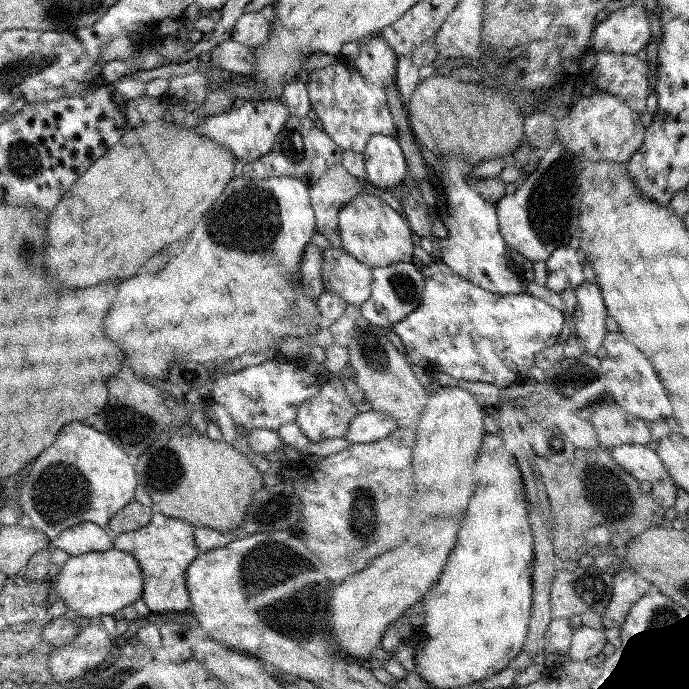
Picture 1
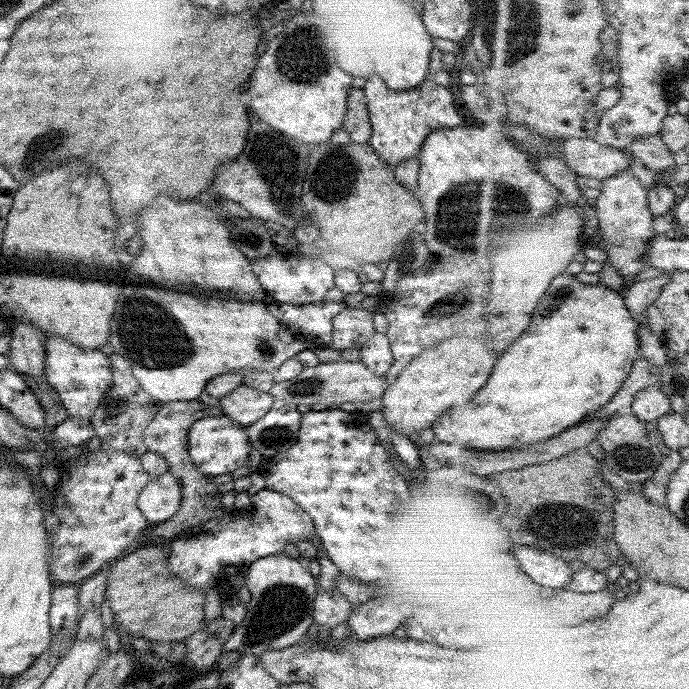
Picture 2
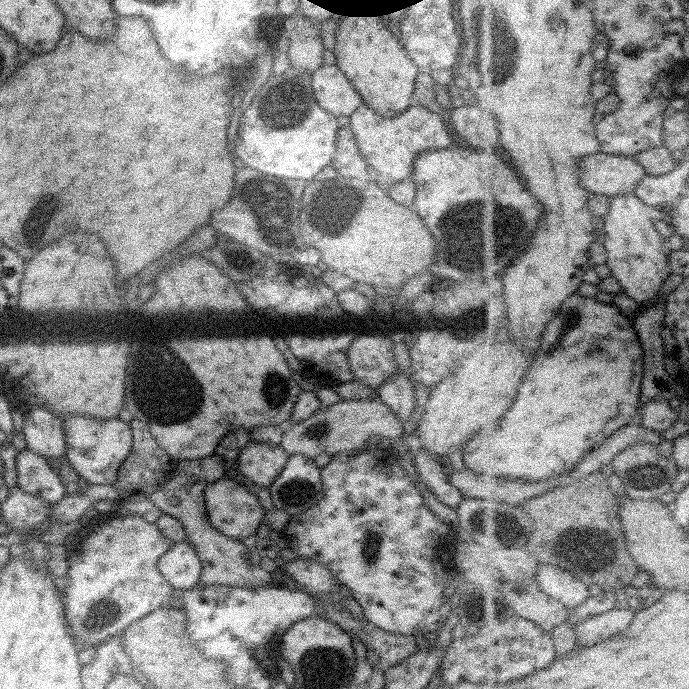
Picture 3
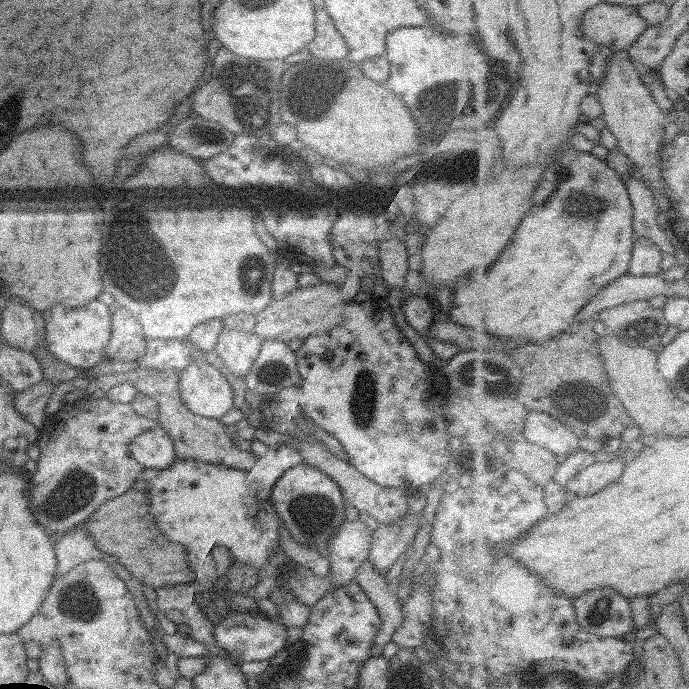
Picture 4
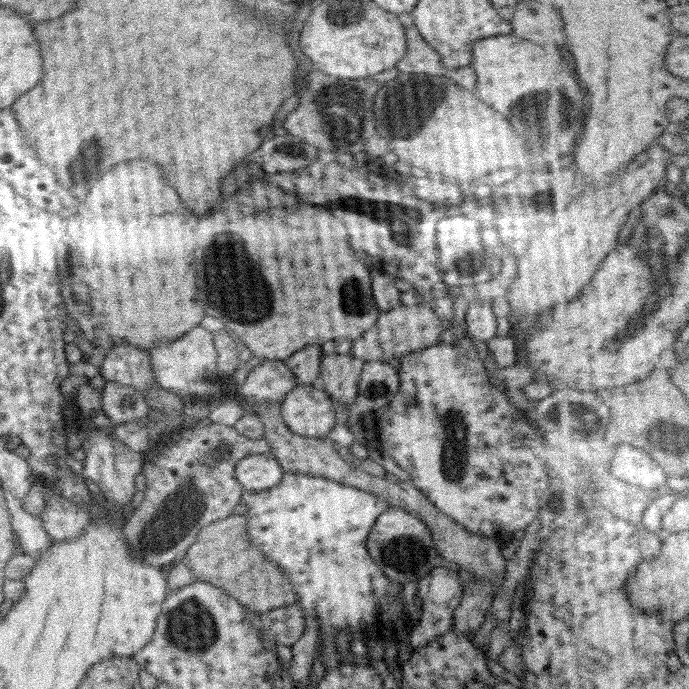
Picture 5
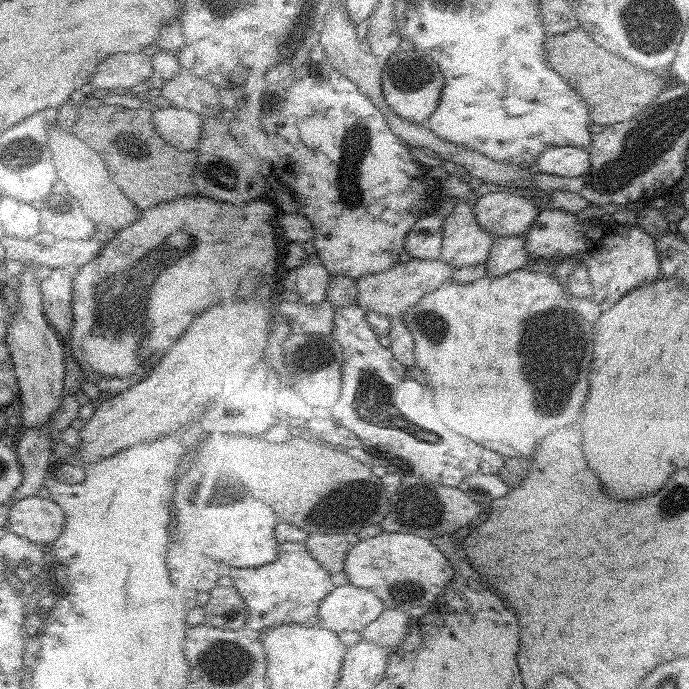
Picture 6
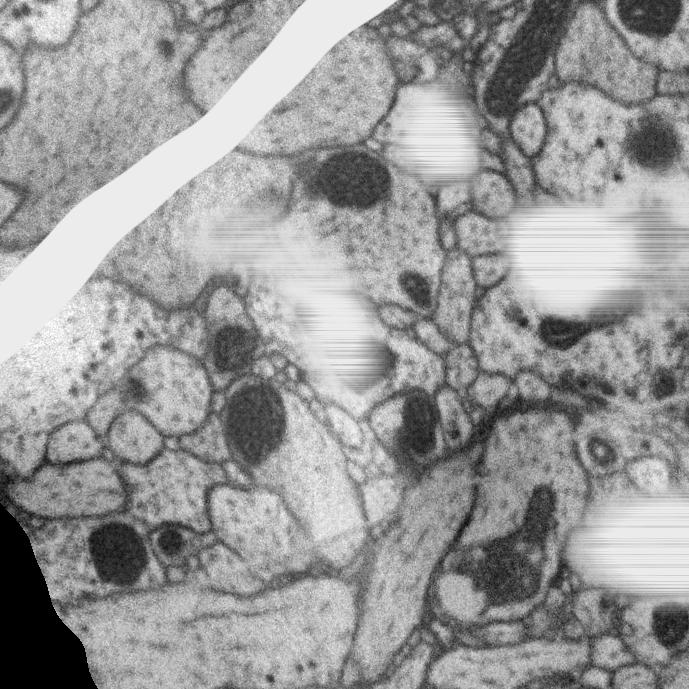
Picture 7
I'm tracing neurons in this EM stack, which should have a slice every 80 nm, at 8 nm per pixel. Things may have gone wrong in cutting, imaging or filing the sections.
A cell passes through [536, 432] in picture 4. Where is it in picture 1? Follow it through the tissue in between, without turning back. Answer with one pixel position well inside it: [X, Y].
[641, 463]

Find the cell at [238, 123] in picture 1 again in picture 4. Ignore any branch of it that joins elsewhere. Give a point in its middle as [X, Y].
[76, 336]

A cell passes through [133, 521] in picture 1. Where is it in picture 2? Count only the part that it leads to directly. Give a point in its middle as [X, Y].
[355, 122]

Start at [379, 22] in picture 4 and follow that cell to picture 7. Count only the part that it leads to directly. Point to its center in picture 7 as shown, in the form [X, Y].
[172, 488]

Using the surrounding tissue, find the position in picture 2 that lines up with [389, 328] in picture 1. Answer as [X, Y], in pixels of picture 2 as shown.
[301, 406]

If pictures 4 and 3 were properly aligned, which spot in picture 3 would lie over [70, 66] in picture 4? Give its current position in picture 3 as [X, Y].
[95, 187]

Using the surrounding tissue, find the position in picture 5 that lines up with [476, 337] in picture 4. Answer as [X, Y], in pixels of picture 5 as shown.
[560, 377]

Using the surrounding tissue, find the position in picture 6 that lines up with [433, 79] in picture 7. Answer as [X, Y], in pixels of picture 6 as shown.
[653, 233]

